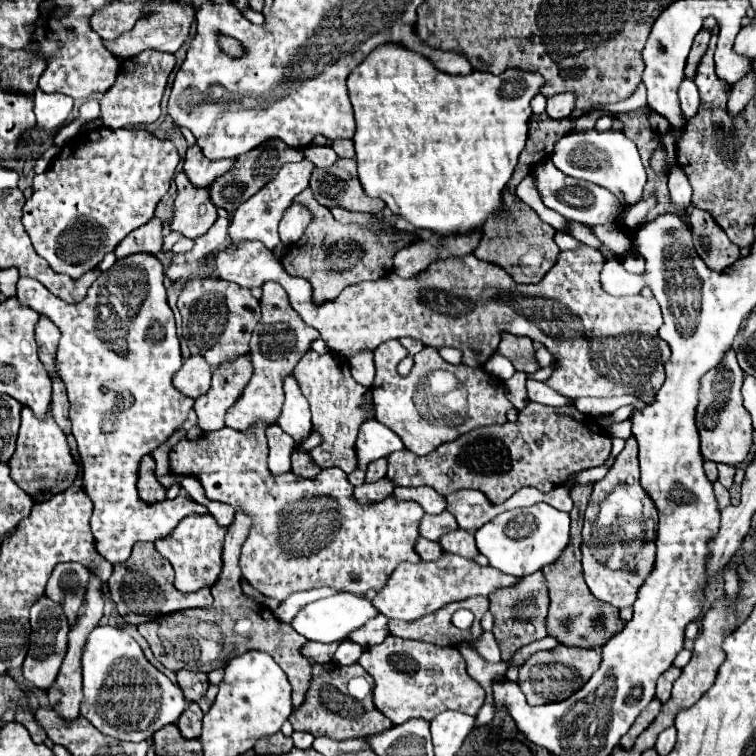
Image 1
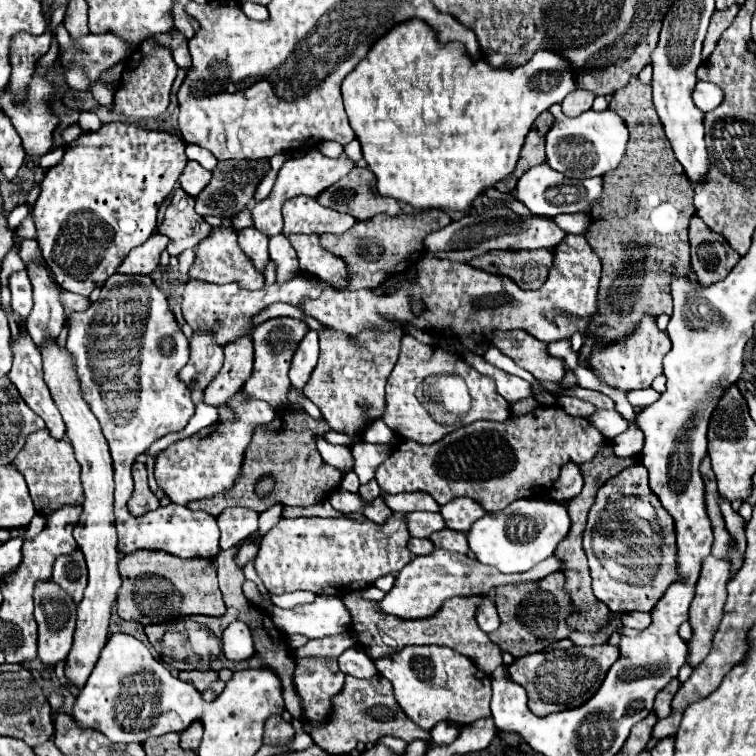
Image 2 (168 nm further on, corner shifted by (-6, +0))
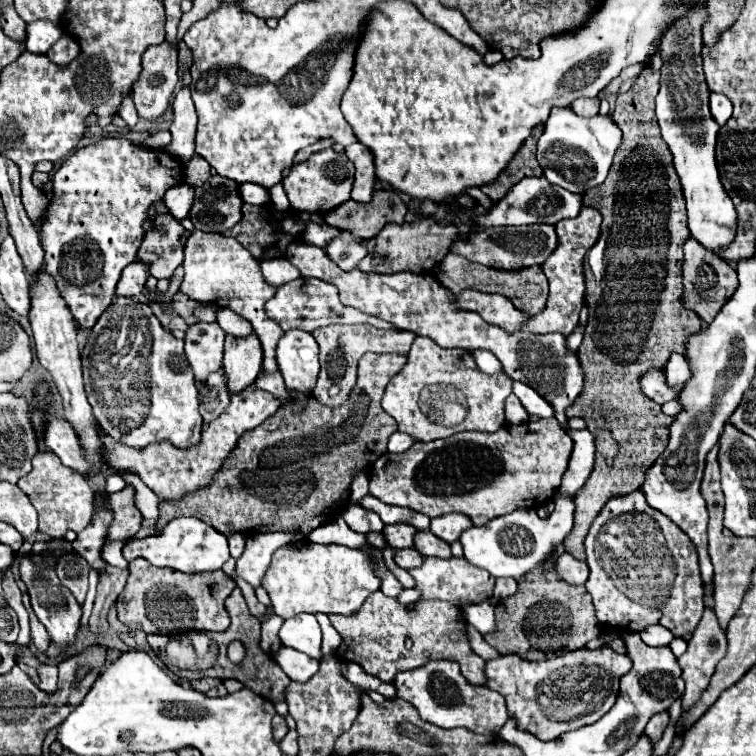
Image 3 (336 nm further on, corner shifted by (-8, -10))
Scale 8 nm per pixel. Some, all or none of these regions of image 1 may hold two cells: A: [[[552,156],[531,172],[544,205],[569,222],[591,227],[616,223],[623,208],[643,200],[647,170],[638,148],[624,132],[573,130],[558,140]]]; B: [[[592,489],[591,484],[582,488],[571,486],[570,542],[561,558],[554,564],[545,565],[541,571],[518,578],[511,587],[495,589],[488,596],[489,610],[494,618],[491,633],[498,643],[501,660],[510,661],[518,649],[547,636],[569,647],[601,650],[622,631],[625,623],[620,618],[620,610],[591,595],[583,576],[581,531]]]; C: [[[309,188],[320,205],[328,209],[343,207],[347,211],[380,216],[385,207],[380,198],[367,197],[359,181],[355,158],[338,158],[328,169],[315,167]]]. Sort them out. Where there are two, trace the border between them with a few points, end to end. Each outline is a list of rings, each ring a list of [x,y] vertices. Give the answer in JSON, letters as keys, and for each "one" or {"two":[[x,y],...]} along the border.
{"A":{"two":[[550,158],[556,167],[569,176],[587,180],[607,188],[623,207]]},"B":{"two":[[541,571],[548,591],[548,609],[544,620],[547,635]]},"C":"one"}

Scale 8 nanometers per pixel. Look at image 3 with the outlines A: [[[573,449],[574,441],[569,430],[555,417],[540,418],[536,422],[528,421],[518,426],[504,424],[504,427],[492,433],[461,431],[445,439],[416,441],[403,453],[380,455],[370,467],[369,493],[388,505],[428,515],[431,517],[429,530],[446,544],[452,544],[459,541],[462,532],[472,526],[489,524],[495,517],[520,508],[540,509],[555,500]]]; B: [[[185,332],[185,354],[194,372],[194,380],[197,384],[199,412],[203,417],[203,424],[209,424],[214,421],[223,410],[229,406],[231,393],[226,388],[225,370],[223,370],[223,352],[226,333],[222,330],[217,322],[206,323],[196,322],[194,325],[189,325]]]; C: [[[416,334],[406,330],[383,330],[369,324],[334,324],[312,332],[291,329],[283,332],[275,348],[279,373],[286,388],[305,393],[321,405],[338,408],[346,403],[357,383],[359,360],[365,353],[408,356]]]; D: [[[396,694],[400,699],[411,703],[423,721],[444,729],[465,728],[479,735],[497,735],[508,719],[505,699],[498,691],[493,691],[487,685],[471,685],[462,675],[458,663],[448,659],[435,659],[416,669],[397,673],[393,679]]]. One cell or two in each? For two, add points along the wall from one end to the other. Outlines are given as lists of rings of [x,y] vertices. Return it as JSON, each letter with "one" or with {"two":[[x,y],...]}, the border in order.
{"A":{"two":[[431,518],[455,511],[465,514],[473,525]]},"B":{"two":[[222,369],[220,368],[213,372],[199,388]]},"C":{"two":[[311,332],[318,345],[320,367],[315,385],[310,394]]},"D":"one"}

